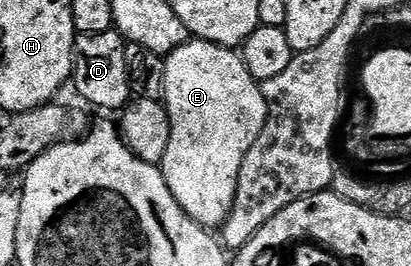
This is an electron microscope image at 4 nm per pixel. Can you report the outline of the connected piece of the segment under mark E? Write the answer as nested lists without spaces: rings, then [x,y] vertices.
[[[190,39],[164,60],[164,104],[170,116],[170,138],[160,166],[162,174],[176,203],[180,203],[182,210],[194,222],[220,227],[226,222],[234,202],[244,155],[248,155],[252,143],[256,143],[260,131],[264,131],[266,100],[262,86],[254,80],[241,56],[223,45]]]

